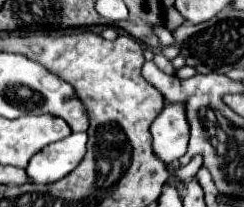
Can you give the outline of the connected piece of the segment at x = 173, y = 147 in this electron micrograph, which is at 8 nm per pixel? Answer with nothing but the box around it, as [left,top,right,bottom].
[151,105,189,167]

